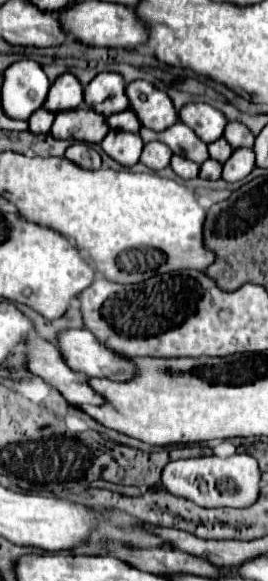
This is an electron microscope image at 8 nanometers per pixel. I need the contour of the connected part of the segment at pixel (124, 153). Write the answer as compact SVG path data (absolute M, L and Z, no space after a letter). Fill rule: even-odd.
M108 131L108 135L102 139L100 147L104 149L106 155L110 155L120 165L132 167L134 163L138 163L144 143L142 143L142 139L140 139L138 133Z

